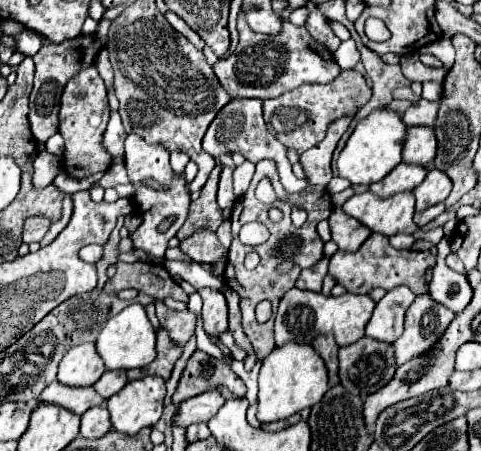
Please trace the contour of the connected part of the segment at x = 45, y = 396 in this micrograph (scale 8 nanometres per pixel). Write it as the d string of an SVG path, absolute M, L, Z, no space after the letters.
M52 382L50 386L46 386L46 390L36 398L36 404L56 404L62 406L78 416L82 416L88 408L92 406L100 406L104 400L100 398L100 394L90 386L90 388L70 388L58 382Z

